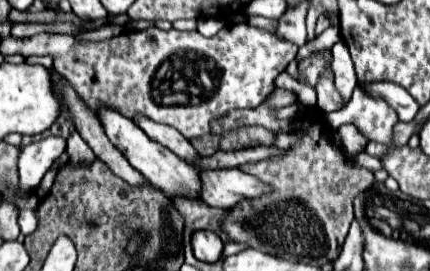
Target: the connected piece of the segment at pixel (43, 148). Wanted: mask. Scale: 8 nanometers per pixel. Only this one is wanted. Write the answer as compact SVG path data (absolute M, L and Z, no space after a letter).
M45 137L27 145L19 155L19 189L35 191L43 179L43 175L51 169L55 157L65 151L65 139L61 137Z

